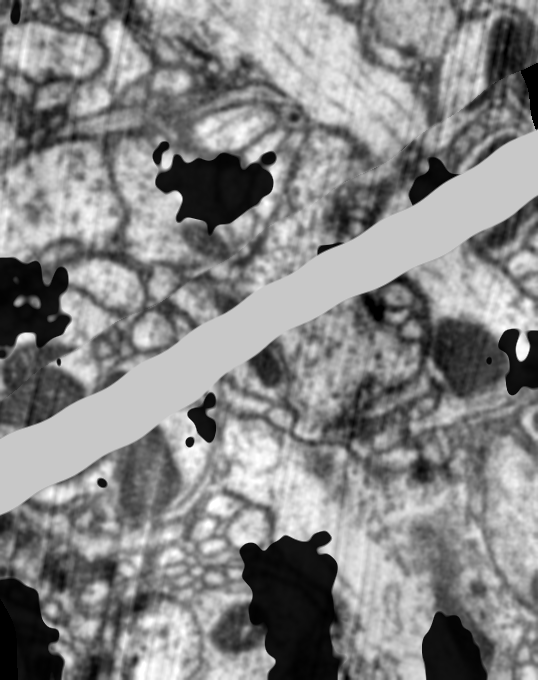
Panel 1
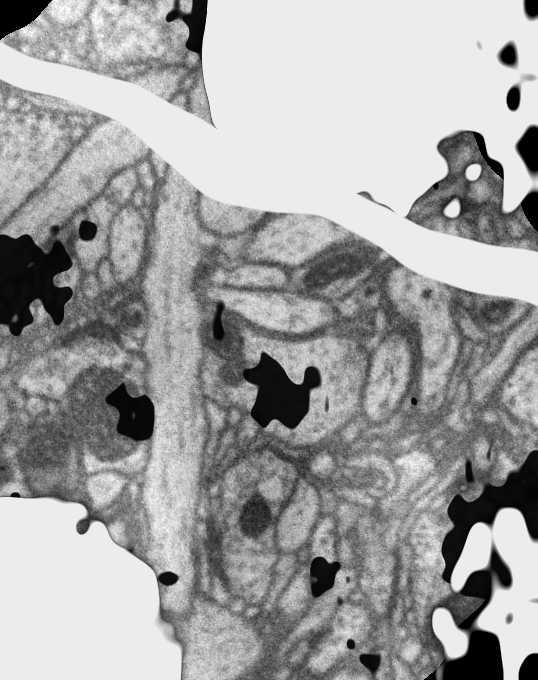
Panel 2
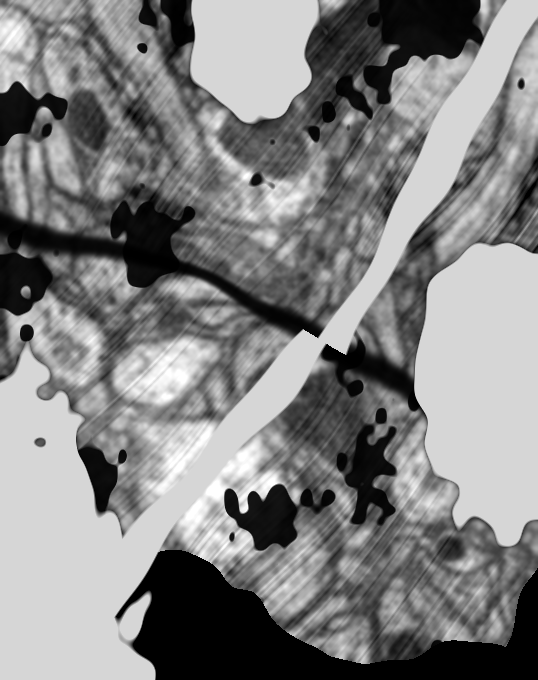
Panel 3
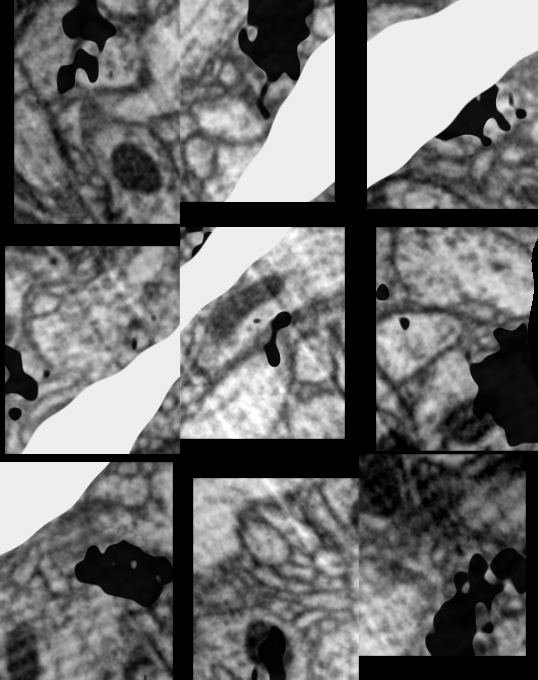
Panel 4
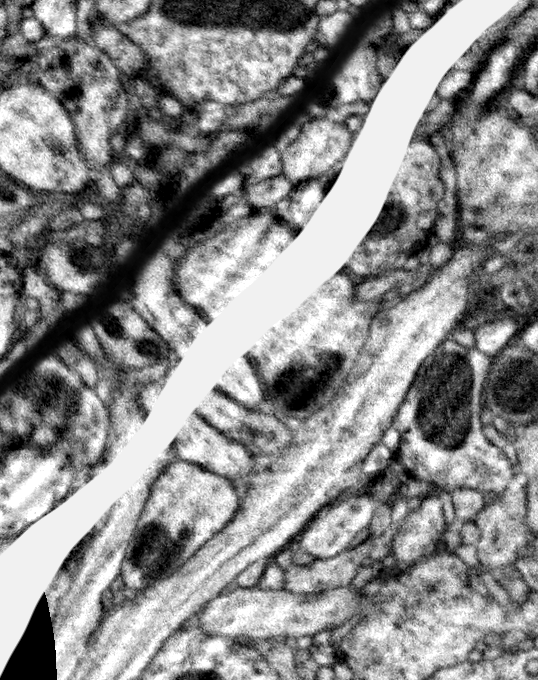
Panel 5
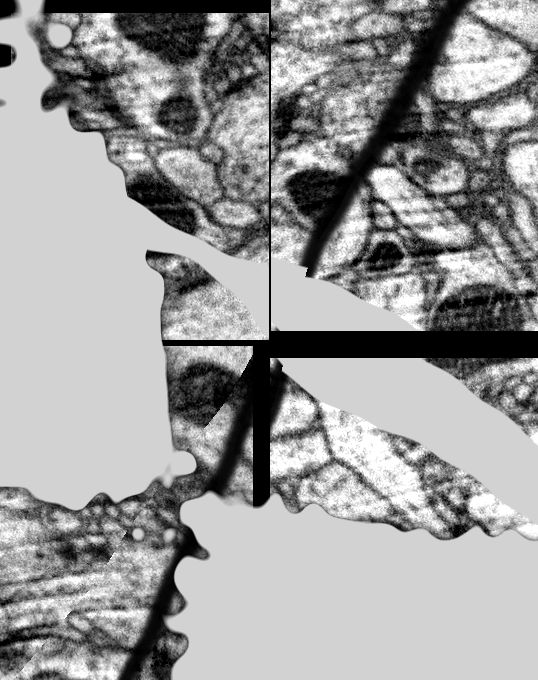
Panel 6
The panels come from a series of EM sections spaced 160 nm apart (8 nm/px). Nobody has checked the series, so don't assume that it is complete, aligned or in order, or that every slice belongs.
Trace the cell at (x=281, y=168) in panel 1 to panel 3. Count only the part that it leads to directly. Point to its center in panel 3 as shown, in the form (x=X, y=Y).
(x=64, y=170)

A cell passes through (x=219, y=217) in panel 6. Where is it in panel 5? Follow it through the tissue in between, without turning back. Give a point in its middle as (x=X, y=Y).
(x=264, y=194)

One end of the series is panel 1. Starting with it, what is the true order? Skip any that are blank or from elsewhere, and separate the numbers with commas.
1, 4, 3, 2, 5, 6

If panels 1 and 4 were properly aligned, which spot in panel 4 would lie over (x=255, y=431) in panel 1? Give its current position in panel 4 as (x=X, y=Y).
(x=227, y=403)

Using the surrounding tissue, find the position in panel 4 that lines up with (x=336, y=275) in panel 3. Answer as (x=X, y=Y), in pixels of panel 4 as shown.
(x=200, y=488)

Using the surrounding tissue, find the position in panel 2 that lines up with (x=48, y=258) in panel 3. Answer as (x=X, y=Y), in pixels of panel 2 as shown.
(x=398, y=394)

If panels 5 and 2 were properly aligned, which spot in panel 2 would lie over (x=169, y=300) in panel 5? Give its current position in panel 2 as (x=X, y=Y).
(x=323, y=331)

